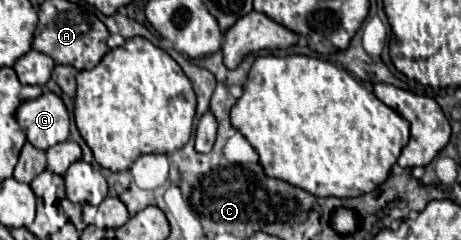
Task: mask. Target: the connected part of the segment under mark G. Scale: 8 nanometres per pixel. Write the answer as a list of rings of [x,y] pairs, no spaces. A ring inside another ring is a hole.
[[[44,92],[36,100],[26,100],[16,112],[20,128],[38,150],[48,150],[68,138],[70,116],[64,102],[54,92]]]

